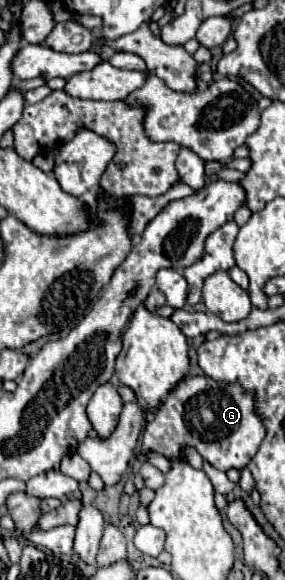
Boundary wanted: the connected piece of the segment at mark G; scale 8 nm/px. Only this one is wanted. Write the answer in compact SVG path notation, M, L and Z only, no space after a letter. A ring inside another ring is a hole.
M191 376L169 394L155 420L145 424L141 450L155 450L167 458L175 458L183 444L191 444L211 466L227 472L229 468L245 468L257 454L265 434L263 416L255 408L255 392L243 390L239 384L219 384L209 376Z

